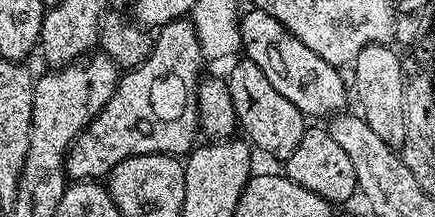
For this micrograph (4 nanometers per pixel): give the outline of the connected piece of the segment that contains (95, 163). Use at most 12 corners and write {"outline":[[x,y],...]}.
{"outline":[[189,19],[152,54],[66,154],[98,182],[136,154],[195,147],[204,57]]}

